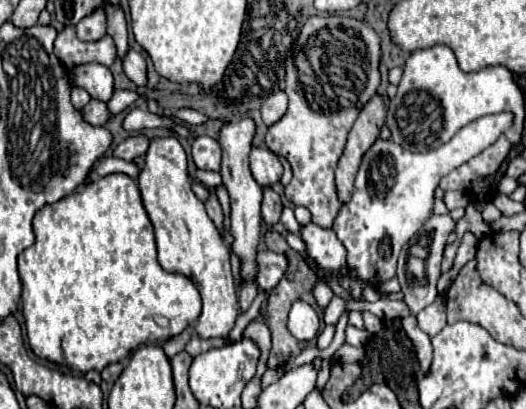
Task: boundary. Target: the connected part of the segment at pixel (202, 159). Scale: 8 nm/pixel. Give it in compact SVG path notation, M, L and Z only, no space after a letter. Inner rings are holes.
M198 136L192 142L192 158L200 170L218 172L220 162L222 162L220 154L222 154L222 150L220 150L218 140L214 140L210 136Z

